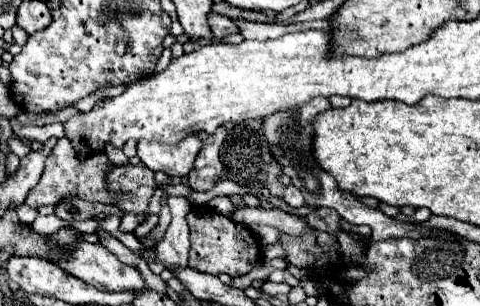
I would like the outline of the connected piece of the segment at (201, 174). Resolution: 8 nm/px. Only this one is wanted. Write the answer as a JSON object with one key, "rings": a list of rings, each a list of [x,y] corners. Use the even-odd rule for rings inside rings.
{"rings":[[[224,127],[216,129],[216,133],[212,133],[212,135],[198,133],[204,147],[194,161],[194,169],[188,173],[188,181],[194,191],[208,191],[214,187],[216,179],[220,179],[220,173],[222,173],[220,147],[226,139],[226,133],[228,131]]]}

